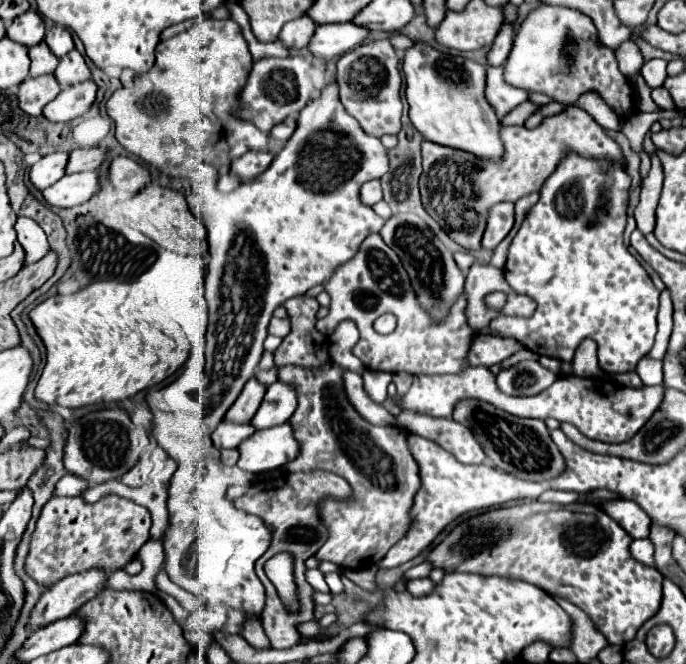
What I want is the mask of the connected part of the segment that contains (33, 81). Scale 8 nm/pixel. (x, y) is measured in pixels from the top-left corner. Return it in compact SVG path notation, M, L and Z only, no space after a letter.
M46 74L46 76L38 76L38 78L26 78L20 84L20 92L18 92L18 100L20 100L20 108L30 114L30 116L40 116L42 108L52 102L60 92L60 86L56 82L54 74Z

